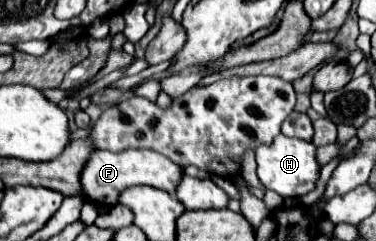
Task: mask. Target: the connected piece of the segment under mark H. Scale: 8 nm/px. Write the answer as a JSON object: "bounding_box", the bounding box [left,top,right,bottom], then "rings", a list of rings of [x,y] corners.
{"bounding_box":[255,135,321,197],"rings":[[[277,135],[273,143],[261,145],[255,151],[257,157],[257,175],[265,189],[279,193],[281,197],[303,197],[315,189],[321,165],[317,161],[317,147],[311,141],[291,139],[285,135]]]}

